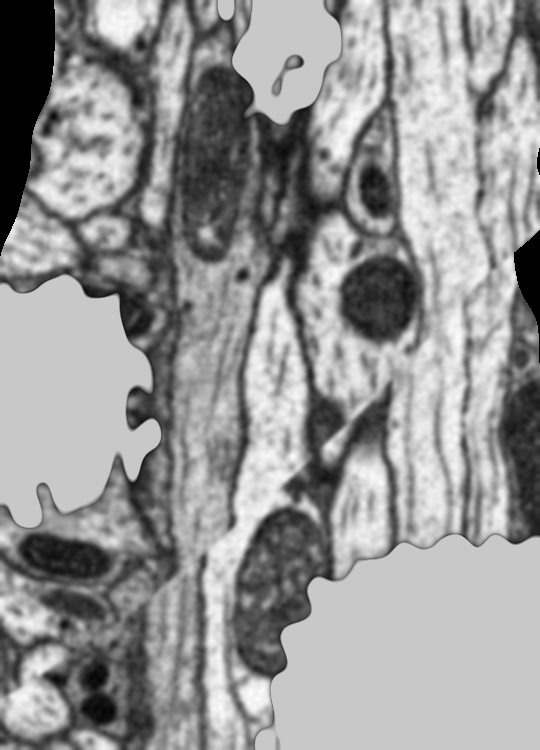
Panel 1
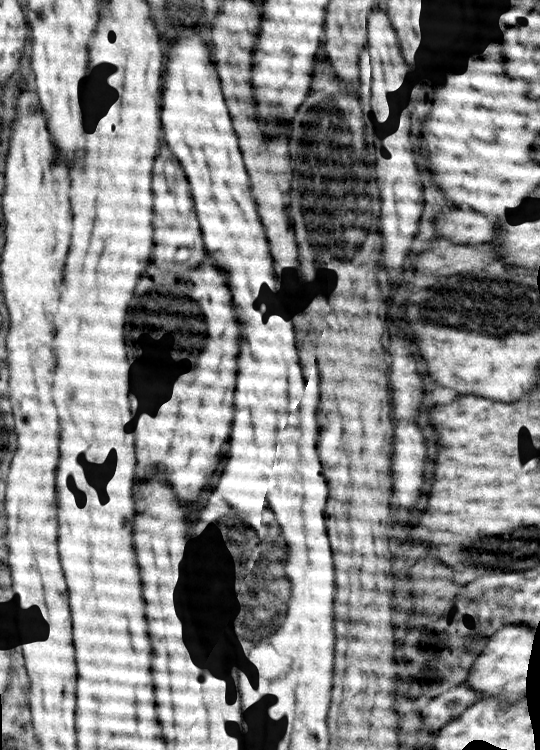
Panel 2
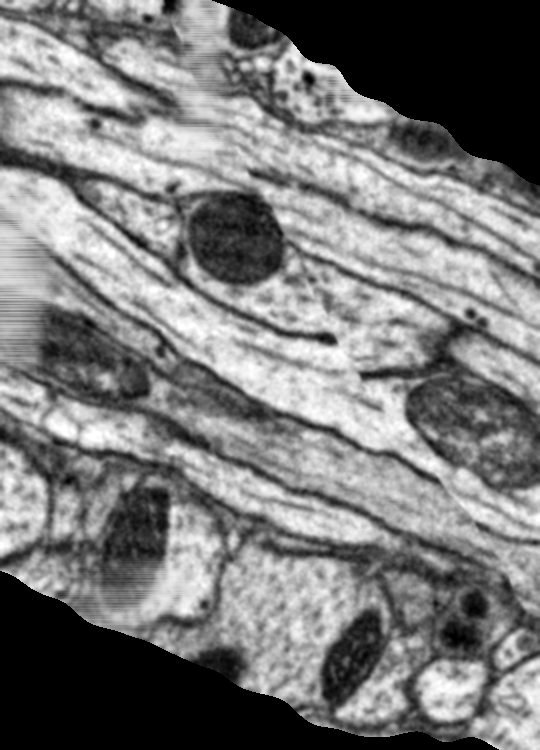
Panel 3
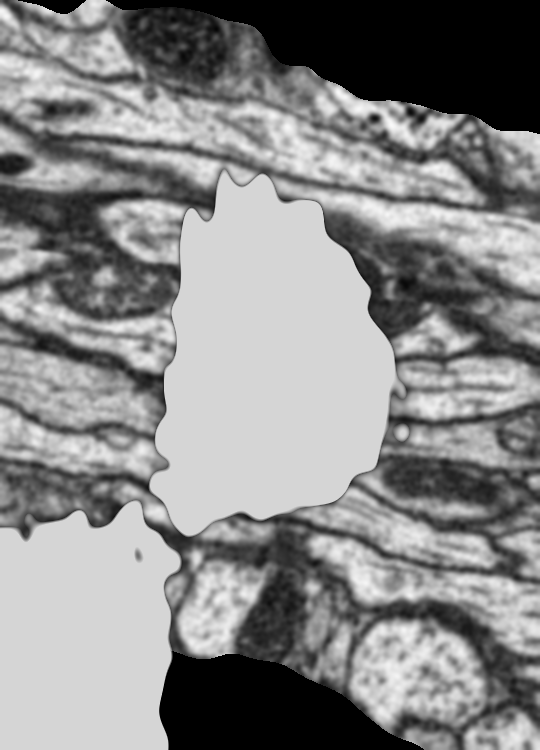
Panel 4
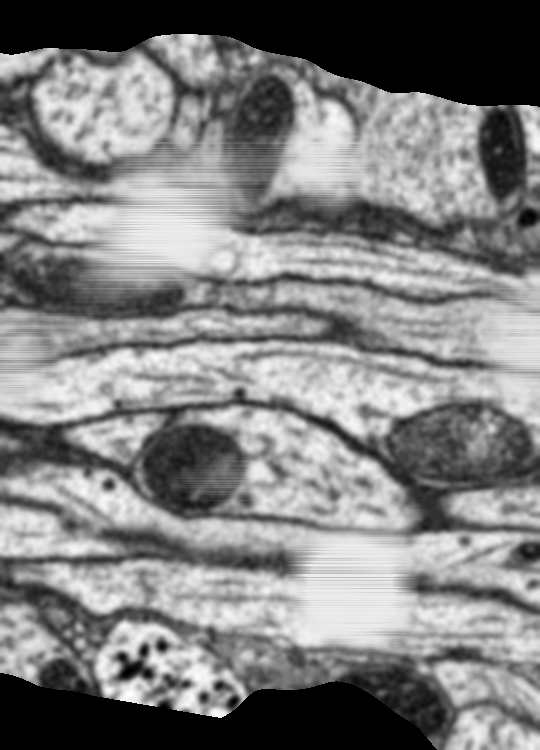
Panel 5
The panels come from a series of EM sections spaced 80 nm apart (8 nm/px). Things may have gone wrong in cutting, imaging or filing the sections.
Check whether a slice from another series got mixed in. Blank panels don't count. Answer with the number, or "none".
none

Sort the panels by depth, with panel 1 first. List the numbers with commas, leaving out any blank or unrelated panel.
1, 2, 3, 5, 4

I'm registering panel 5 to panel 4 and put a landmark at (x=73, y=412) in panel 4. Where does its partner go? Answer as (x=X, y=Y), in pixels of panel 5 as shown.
(x=481, y=315)

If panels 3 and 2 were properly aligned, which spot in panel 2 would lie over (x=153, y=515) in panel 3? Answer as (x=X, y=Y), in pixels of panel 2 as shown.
(x=459, y=312)

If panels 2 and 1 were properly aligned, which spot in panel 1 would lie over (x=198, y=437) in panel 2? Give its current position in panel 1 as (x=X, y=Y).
(x=351, y=406)

